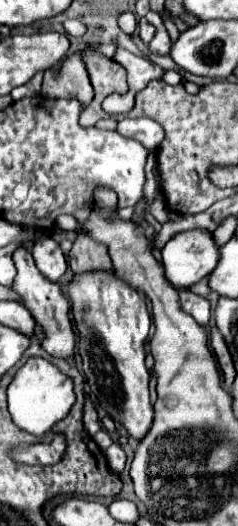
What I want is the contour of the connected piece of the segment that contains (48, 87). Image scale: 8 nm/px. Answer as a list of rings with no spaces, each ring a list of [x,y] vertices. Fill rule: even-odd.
[[[66,54],[62,60],[62,66],[50,68],[44,72],[44,84],[42,84],[42,94],[48,98],[72,98],[86,108],[94,94],[92,94],[92,84],[88,80],[88,72],[84,72],[84,64],[80,64],[76,54]]]

